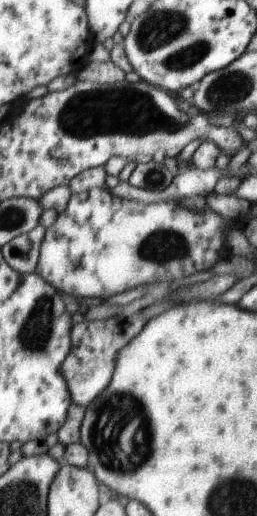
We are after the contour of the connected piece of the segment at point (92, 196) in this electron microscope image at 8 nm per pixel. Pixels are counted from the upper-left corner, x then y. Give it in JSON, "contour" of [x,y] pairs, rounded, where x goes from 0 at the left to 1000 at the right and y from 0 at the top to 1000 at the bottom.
{"contour":[[[409,360],[362,364],[284,378],[253,411],[222,415],[167,465],[140,529],[237,568],[292,578],[420,578],[556,552],[661,550],[837,512],[868,477],[860,450],[883,434],[875,426],[883,419],[852,419],[852,411],[802,397],[790,407],[751,411],[696,399],[696,386],[537,393],[436,378]]]}

